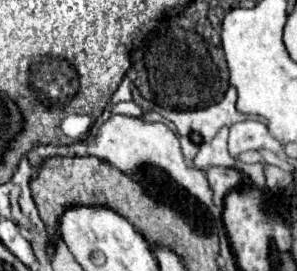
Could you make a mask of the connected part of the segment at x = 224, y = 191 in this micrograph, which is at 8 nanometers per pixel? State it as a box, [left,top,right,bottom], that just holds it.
[206,167,242,207]

